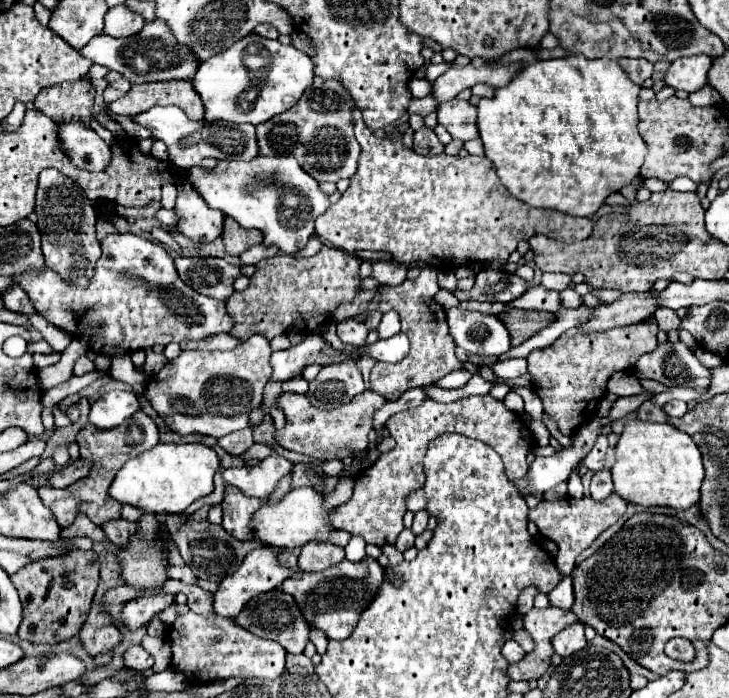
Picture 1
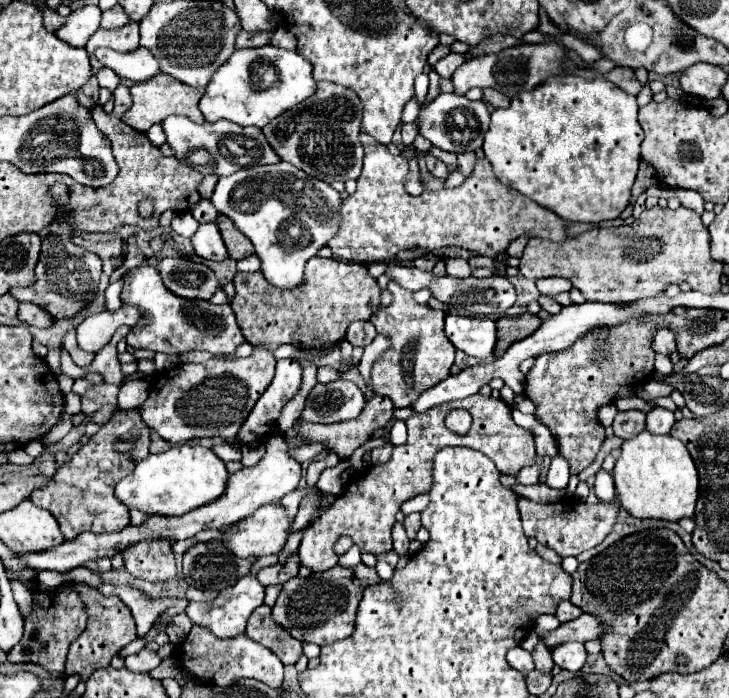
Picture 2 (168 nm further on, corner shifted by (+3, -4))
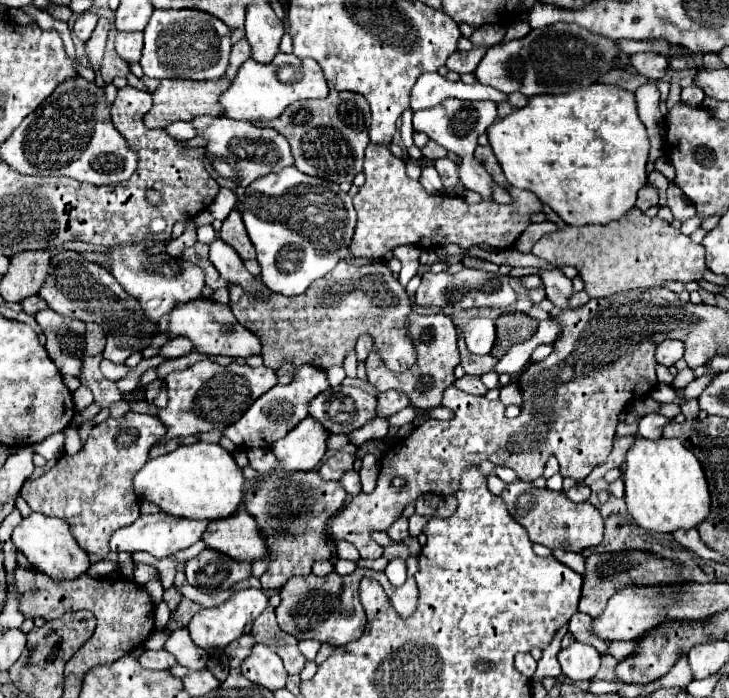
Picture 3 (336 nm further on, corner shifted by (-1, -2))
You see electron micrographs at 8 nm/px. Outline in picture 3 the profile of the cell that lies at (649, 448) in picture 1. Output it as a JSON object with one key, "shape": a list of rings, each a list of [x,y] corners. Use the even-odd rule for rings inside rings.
{"shape":[[[636,436],[634,446],[626,454],[626,470],[622,474],[626,486],[626,506],[634,522],[654,532],[674,532],[678,528],[696,528],[710,510],[708,484],[698,458],[686,450],[680,440],[658,438],[648,440]]]}

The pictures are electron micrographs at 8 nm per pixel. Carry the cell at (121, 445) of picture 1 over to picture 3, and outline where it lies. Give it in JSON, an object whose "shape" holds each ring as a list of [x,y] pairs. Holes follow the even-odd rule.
{"shape":[[[128,412],[122,418],[108,418],[92,428],[78,454],[64,454],[44,476],[24,482],[20,494],[34,512],[66,520],[80,548],[106,558],[112,532],[132,524],[140,516],[140,502],[132,490],[132,478],[148,462],[150,448],[164,434],[162,422],[150,414]]]}

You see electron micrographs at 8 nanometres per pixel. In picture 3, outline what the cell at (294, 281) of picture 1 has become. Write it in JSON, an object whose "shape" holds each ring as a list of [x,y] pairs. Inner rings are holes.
{"shape":[[[340,262],[334,272],[316,280],[304,294],[294,298],[282,298],[282,294],[276,294],[276,292],[268,294],[268,298],[252,298],[252,294],[244,294],[242,286],[228,286],[228,290],[230,290],[230,308],[234,316],[238,318],[242,326],[246,326],[250,332],[254,332],[260,338],[262,360],[264,360],[264,366],[268,368],[278,370],[282,362],[286,360],[292,360],[296,368],[310,364],[322,370],[334,364],[342,364],[344,356],[350,350],[354,350],[354,344],[362,332],[372,334],[376,350],[380,352],[382,360],[386,362],[390,370],[404,372],[408,370],[408,366],[412,366],[412,362],[416,362],[412,340],[402,328],[406,322],[406,316],[412,312],[408,294],[400,286],[400,282],[392,276],[392,272],[380,262],[372,262],[366,266],[346,266]]]}

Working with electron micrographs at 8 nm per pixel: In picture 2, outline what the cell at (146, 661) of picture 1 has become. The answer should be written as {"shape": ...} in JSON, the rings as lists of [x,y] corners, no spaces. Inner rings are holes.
{"shape":[[[142,648],[140,652],[136,652],[136,654],[132,654],[132,656],[126,658],[126,668],[132,670],[132,672],[150,672],[160,662],[162,662],[162,658],[158,656],[158,652]]]}

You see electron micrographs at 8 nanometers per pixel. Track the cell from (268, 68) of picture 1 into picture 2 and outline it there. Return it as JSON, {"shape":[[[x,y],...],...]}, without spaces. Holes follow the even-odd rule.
{"shape":[[[268,44],[264,48],[236,50],[228,62],[216,70],[216,76],[212,76],[200,100],[200,110],[208,122],[224,118],[240,126],[264,128],[272,118],[300,104],[314,92],[316,80],[312,78],[312,64],[298,52]]]}

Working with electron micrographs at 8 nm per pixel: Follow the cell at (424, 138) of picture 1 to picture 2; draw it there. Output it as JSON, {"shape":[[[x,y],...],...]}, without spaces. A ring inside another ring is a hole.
{"shape":[[[426,154],[424,160],[426,160],[428,172],[430,172],[432,176],[436,176],[436,178],[440,178],[440,180],[446,180],[446,176],[448,176],[448,168],[446,168],[444,162],[440,162],[438,158],[434,158],[434,156],[430,156],[430,154]]]}

